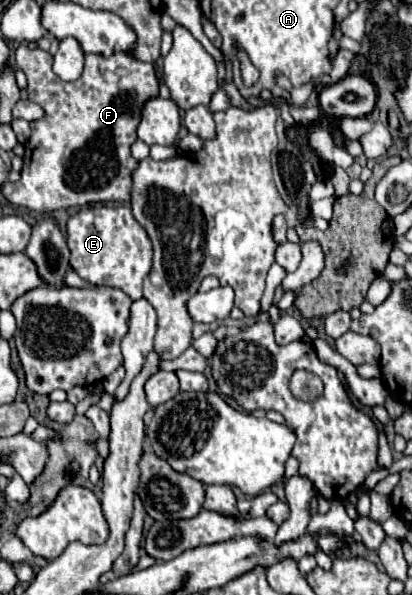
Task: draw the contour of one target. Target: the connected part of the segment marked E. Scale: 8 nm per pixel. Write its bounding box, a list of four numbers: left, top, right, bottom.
[67,206,151,300]

